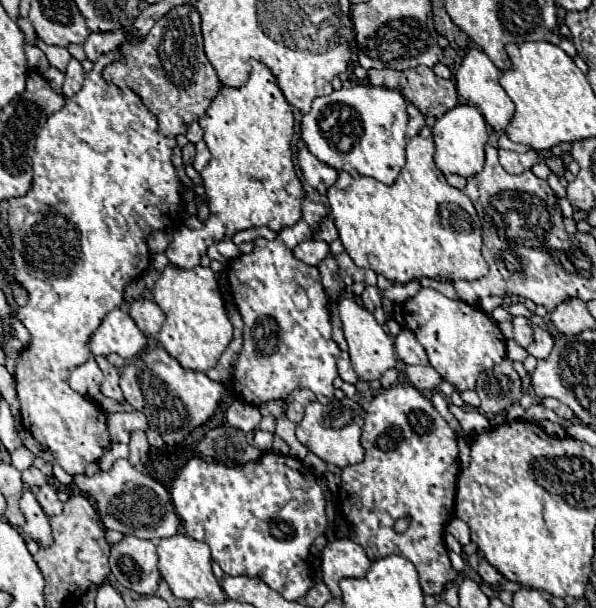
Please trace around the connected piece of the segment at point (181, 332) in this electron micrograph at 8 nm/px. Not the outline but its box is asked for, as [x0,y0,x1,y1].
[152,266,232,372]

